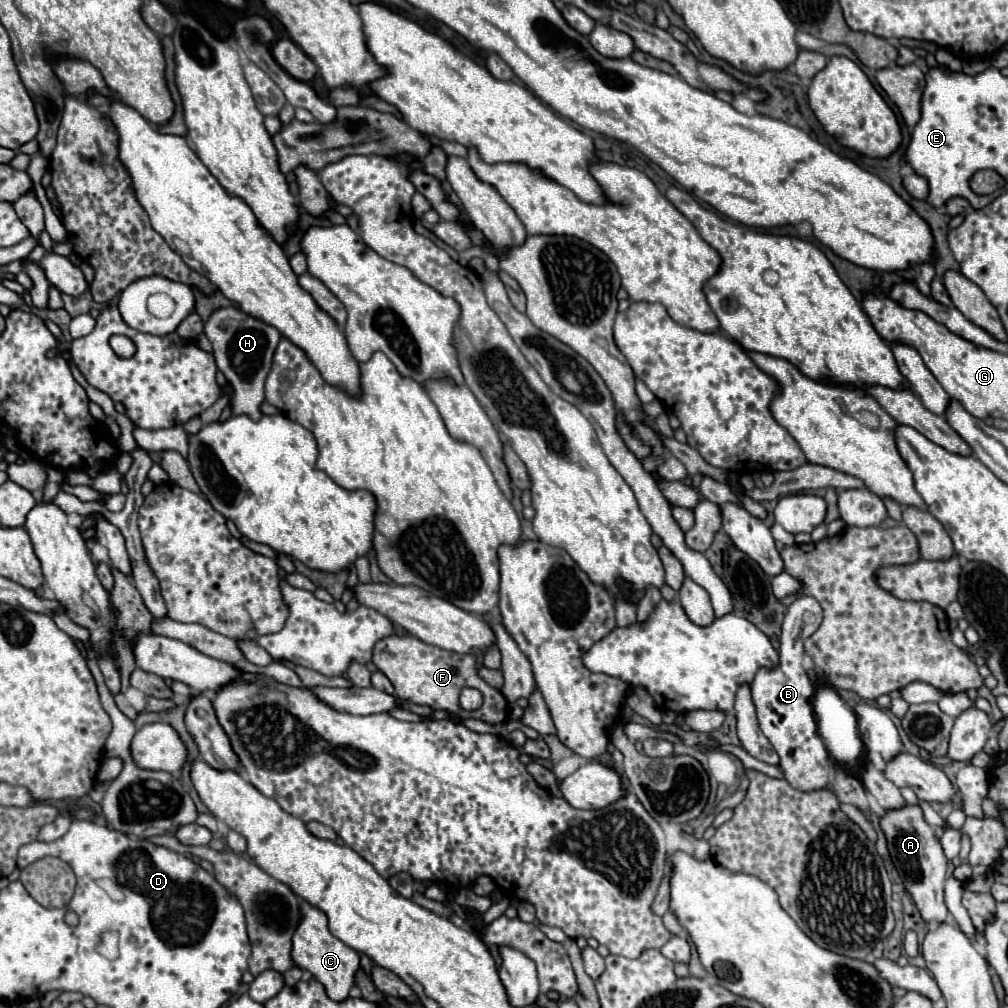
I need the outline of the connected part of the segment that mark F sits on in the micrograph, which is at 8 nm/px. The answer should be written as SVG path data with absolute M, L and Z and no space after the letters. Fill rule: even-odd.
M388 635L380 639L372 649L374 665L392 681L396 695L404 701L412 701L416 705L430 705L432 709L446 709L450 713L460 715L462 719L474 717L486 723L502 723L508 719L508 701L504 695L490 687L484 679L478 677L476 671L476 655L474 653L454 653L444 651L440 647L428 645L414 635ZM464 687L476 687L484 695L484 705L476 711L464 711L458 703L458 695Z

